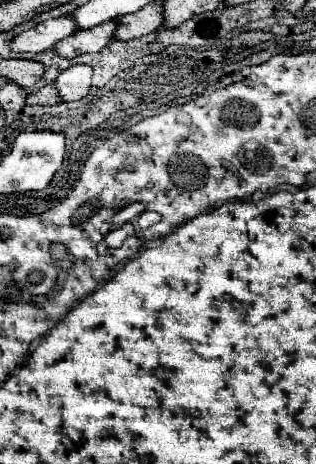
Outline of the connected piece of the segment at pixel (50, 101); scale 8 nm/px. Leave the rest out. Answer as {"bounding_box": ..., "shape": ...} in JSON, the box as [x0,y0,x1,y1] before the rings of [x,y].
{"bounding_box":[27,86,59,106],"shape":[[[43,86],[37,92],[27,96],[27,104],[41,104],[41,106],[53,106],[59,102],[59,94],[55,86]]]}

